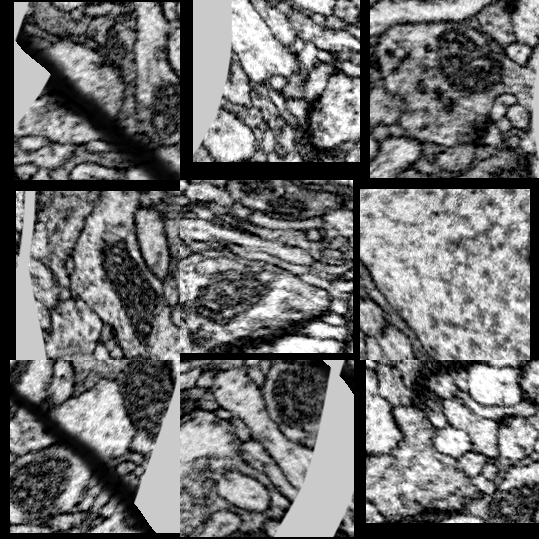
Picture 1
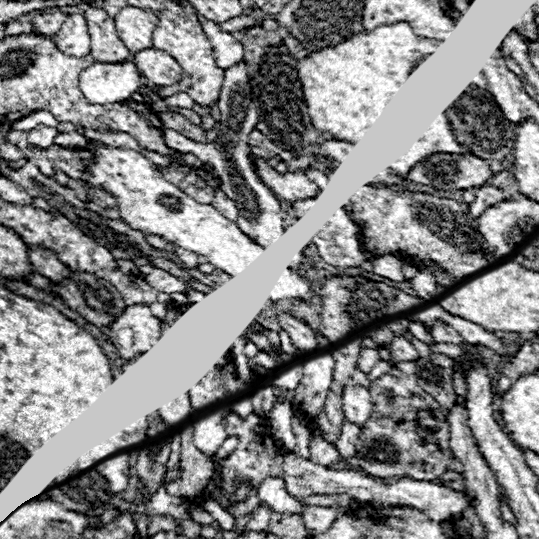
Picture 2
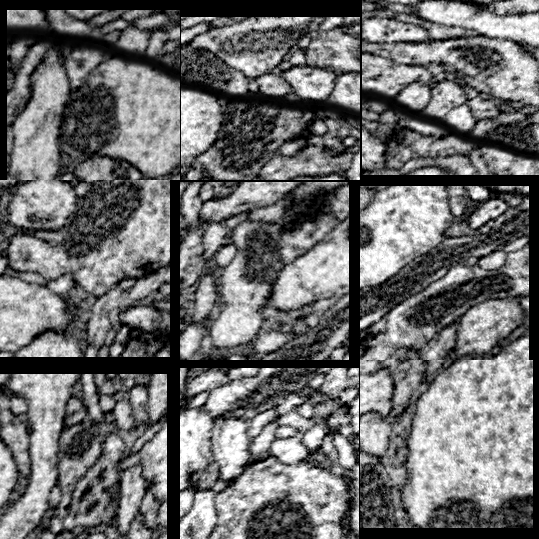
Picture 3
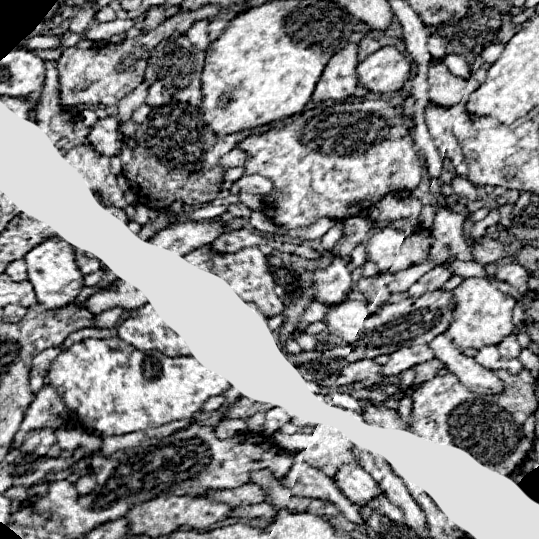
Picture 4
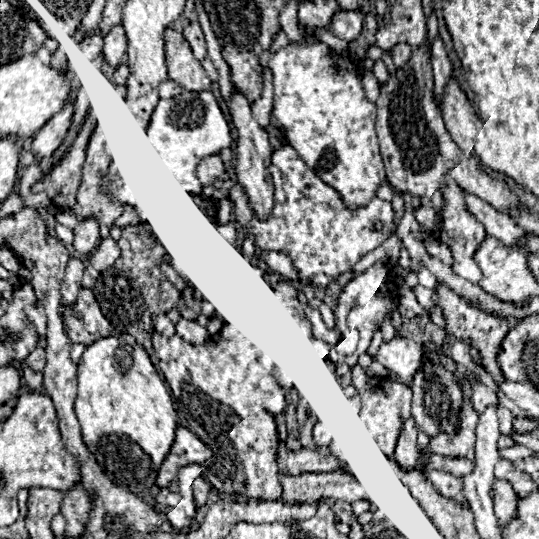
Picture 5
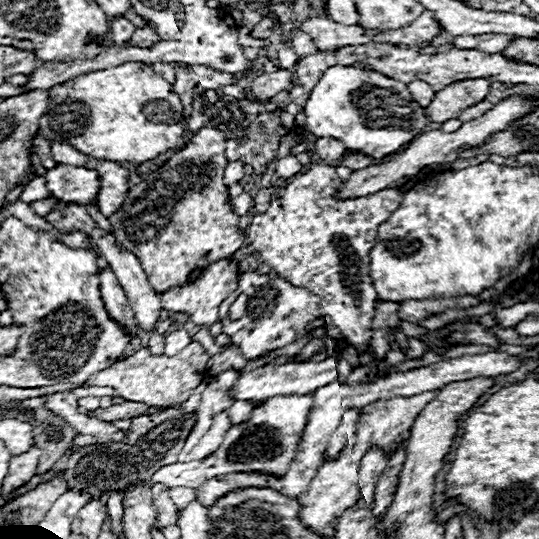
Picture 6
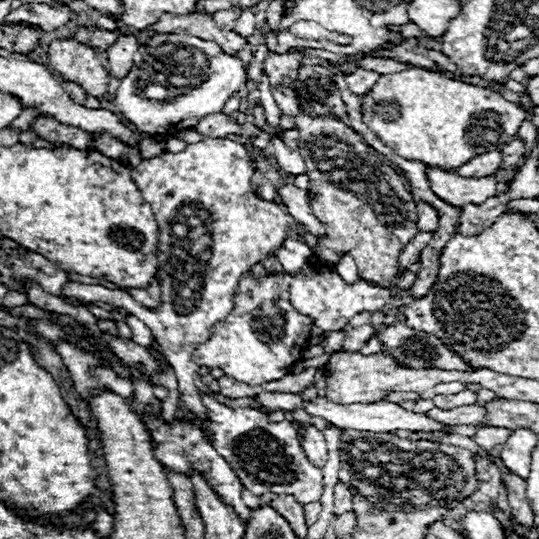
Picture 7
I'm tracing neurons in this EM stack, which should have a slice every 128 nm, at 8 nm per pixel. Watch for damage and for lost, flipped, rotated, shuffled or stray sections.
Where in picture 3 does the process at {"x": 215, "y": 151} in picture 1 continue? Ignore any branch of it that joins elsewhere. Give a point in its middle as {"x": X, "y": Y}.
{"x": 260, "y": 189}

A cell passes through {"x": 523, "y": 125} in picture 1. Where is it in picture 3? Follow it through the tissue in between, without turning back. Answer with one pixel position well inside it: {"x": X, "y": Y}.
{"x": 131, "y": 495}

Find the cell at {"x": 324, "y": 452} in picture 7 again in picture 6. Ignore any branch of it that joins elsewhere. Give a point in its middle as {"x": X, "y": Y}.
{"x": 204, "y": 438}

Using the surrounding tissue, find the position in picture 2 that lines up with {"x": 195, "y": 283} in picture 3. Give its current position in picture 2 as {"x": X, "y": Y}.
{"x": 331, "y": 266}

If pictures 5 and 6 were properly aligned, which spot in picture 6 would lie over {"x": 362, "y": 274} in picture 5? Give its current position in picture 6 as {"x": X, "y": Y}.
{"x": 278, "y": 290}

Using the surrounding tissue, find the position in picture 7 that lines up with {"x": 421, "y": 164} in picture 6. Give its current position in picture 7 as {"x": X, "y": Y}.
{"x": 115, "y": 148}

